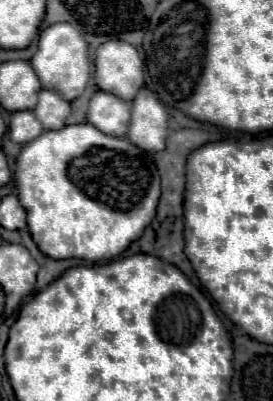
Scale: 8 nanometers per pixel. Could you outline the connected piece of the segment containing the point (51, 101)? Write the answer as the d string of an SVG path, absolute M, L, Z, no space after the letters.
M43 88L39 94L37 110L33 110L33 112L37 114L37 118L45 130L61 130L71 112L71 106L57 92Z

